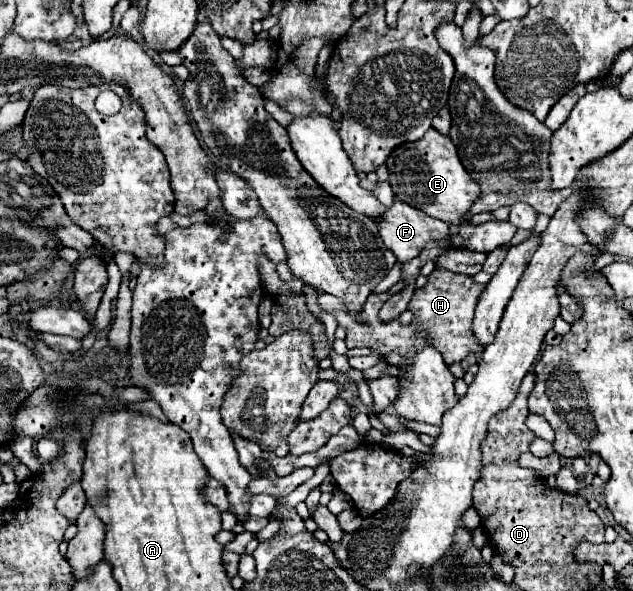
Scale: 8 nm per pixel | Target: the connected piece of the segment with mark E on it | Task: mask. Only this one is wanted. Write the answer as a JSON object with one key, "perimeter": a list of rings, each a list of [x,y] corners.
{"perimeter":[[[429,128],[429,132],[425,132],[425,136],[417,142],[397,146],[389,154],[385,166],[389,170],[389,184],[397,200],[403,200],[447,224],[461,224],[461,216],[473,206],[481,192],[479,184],[463,168],[457,148],[449,136],[443,136],[435,128]]]}

